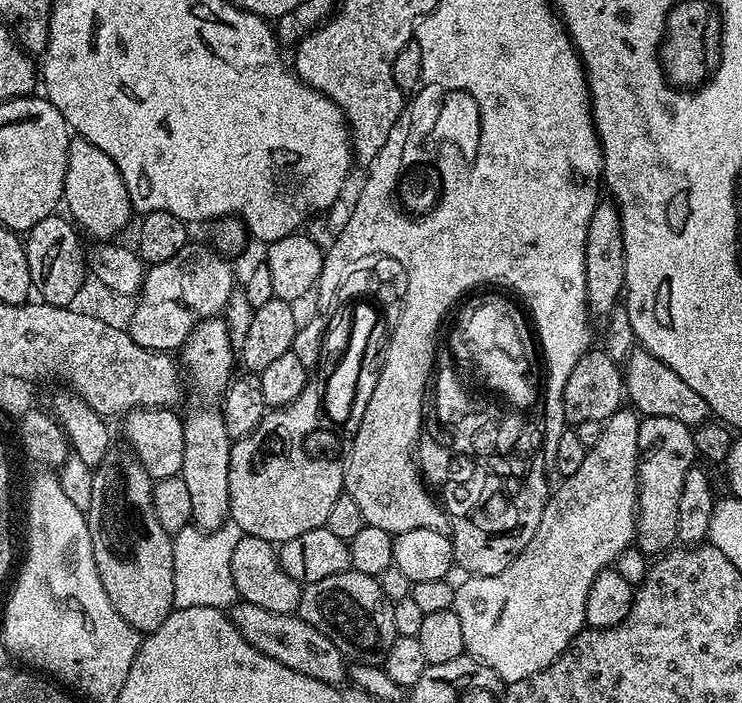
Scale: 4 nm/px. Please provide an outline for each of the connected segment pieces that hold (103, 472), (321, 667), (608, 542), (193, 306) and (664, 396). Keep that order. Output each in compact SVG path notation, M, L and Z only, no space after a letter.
M124 446L113 447L92 473L90 506L86 510L94 566L98 570L98 578L102 578L102 590L106 590L110 606L114 606L120 617L141 634L158 630L158 626L162 626L162 622L166 622L168 615L174 611L173 537L162 526L162 522L158 522L152 497L153 483L135 452Z
M243 602L233 604L230 615L238 634L242 634L254 650L262 650L262 654L274 658L274 662L282 662L282 666L290 666L290 670L298 670L298 674L318 678L318 682L337 686L345 683L348 675L346 657L340 653L338 646L334 646L334 642L330 642L330 638L326 638L326 634L314 630L314 626L301 620L299 615L274 614L274 610Z
M621 406L611 417L603 421L602 438L598 438L598 442L594 442L594 446L588 450L586 458L582 461L582 466L577 472L563 477L559 481L560 485L557 488L555 485L554 491L548 497L548 505L542 510L538 526L532 529L528 536L528 545L524 547L522 554L518 554L518 558L514 558L514 562L510 562L510 566L506 566L506 570L502 570L502 574L494 574L493 576L469 575L467 578L464 578L468 580L459 581L456 584L456 597L452 603L452 608L458 614L458 622L462 622L465 653L476 657L487 668L494 670L494 674L505 685L518 682L522 678L530 678L534 674L546 670L546 666L550 666L555 662L572 645L573 638L579 632L585 631L586 602L588 601L590 590L598 578L598 574L606 568L613 567L620 552L633 547L636 538L636 517L638 515L636 471L640 461L640 451L638 450L640 422L641 417L628 406Z
M190 242L174 258L151 265L144 273L144 285L135 297L132 317L126 331L146 350L175 353L184 347L188 335L204 320L223 313L226 302L234 290L232 268L215 247Z
M633 350L627 360L623 361L623 391L626 393L626 400L629 405L641 417L657 416L658 418L678 418L678 422L695 426L705 423L710 413L706 398L690 390L666 362L654 358L654 354L643 350Z

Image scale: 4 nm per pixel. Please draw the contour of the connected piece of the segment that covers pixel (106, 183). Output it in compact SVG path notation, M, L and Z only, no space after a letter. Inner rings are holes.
M73 138L68 147L62 204L65 209L68 207L67 215L74 221L75 227L85 237L92 236L88 238L96 242L108 242L116 238L134 219L126 182L122 182L122 174L118 174L118 166L114 166L110 154L79 138Z

